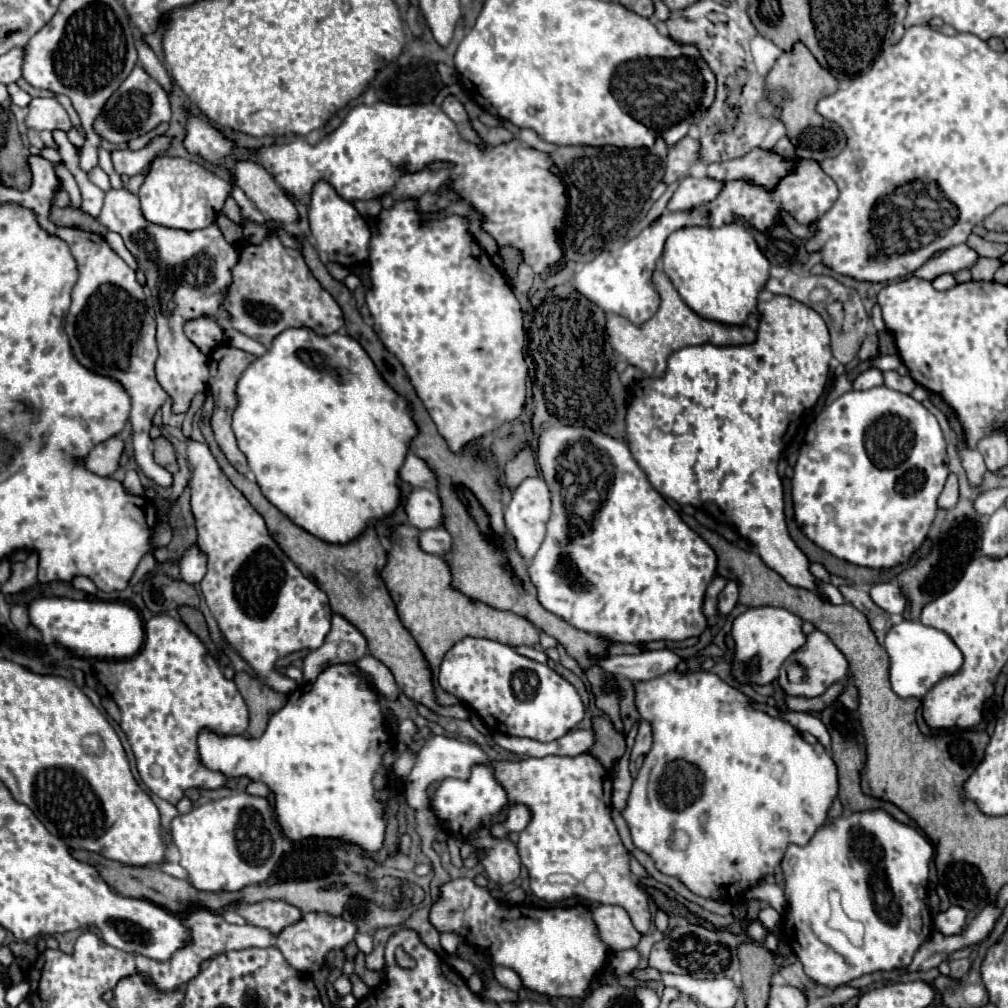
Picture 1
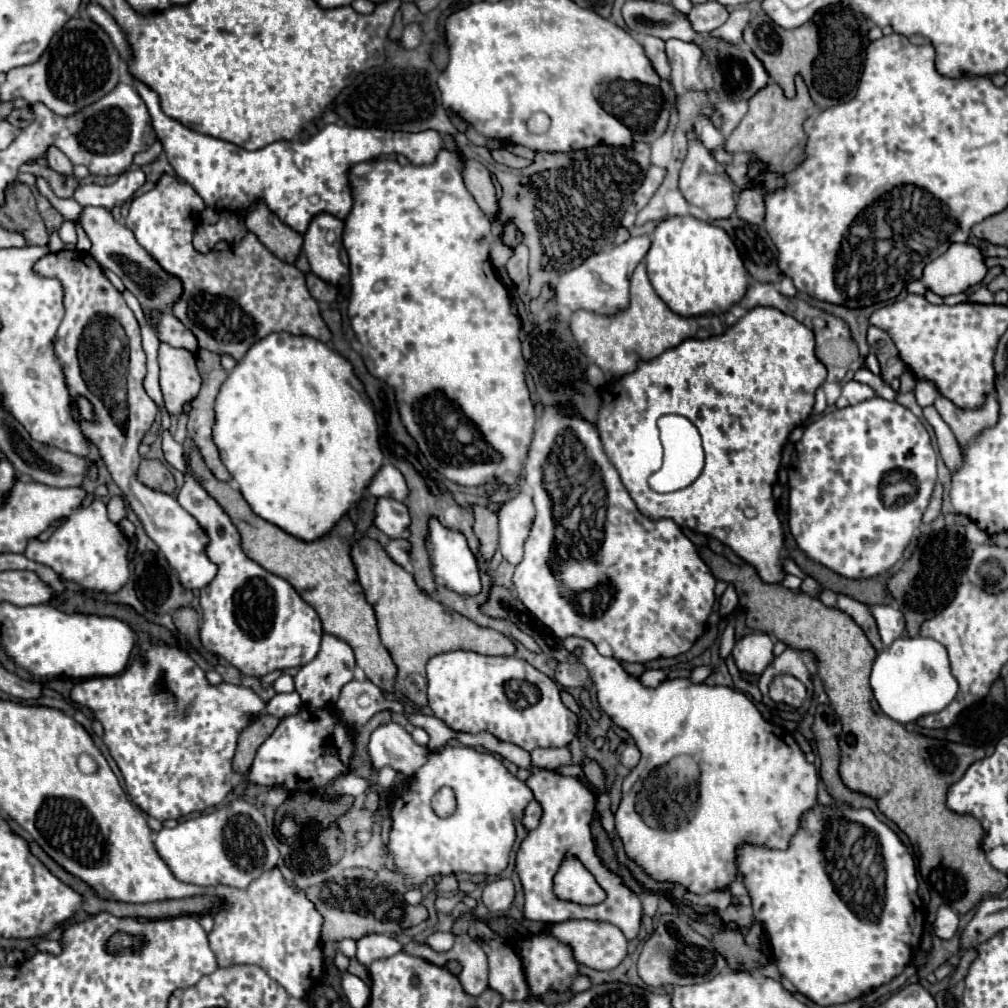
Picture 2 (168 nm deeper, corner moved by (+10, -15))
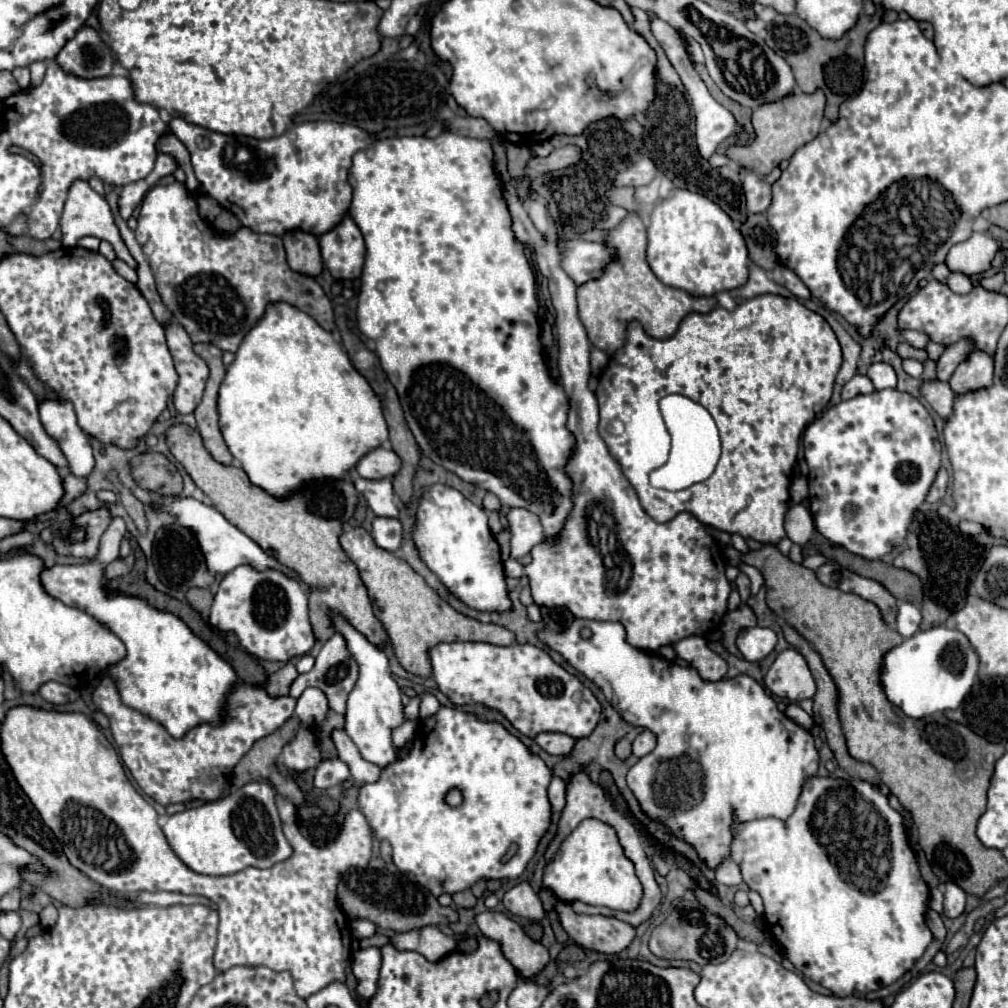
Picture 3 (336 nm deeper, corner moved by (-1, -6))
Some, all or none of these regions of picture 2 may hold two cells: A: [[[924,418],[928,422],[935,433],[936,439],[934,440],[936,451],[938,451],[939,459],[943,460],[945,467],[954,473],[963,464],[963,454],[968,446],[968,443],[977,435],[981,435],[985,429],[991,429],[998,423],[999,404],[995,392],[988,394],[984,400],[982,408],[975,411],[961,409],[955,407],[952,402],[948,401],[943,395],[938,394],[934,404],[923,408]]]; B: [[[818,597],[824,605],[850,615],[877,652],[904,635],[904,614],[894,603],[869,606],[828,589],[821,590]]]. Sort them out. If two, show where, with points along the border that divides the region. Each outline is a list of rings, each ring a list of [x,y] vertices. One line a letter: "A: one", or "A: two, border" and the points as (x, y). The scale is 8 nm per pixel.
A: two, border (933, 405), (939, 416), (951, 430), (963, 453)
B: two, border (869, 606), (869, 611), (873, 616), (881, 643), (884, 646)

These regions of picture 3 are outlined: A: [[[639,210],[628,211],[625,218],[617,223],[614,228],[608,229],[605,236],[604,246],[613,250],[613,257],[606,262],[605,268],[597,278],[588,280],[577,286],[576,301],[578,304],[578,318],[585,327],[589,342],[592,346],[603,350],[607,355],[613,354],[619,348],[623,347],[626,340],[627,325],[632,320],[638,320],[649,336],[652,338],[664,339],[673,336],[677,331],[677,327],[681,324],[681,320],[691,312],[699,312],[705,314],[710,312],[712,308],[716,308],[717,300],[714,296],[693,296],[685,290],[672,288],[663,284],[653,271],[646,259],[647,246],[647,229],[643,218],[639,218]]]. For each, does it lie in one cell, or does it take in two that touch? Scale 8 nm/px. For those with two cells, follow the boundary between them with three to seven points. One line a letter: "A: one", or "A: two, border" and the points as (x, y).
A: one

